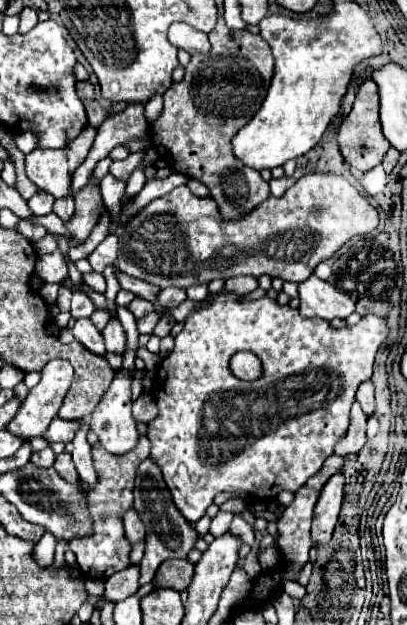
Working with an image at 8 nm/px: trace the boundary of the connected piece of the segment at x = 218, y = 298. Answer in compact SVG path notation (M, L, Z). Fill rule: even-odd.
M222 289L218 293L208 293L204 303L206 305L198 305L188 315L188 319L184 321L184 329L176 335L174 351L160 363L158 377L164 377L164 387L154 389L154 397L158 401L160 413L158 413L158 417L154 421L148 423L148 439L152 443L150 457L160 465L160 469L164 473L164 481L166 481L170 493L172 493L174 505L184 515L184 519L188 523L192 523L192 525L198 523L206 515L206 509L212 505L212 499L214 499L216 493L222 493L222 491L226 491L226 493L246 493L254 501L266 501L266 499L272 501L272 499L278 497L280 491L296 493L312 475L316 475L322 469L322 463L326 461L326 457L330 457L334 453L334 445L346 435L348 425L350 425L350 407L356 401L358 385L372 377L374 357L376 357L380 345L388 337L388 323L382 317L376 317L376 315L364 315L356 325L346 325L346 327L334 329L330 323L302 317L298 313L298 309L292 309L290 305L278 305L278 301L270 299L270 297L250 301L250 299L244 299L242 295L234 295L234 293L226 291L226 289ZM238 351L250 351L262 361L264 375L260 379L256 379L256 381L240 381L240 379L236 379L232 375L230 357L234 353L238 353Z

